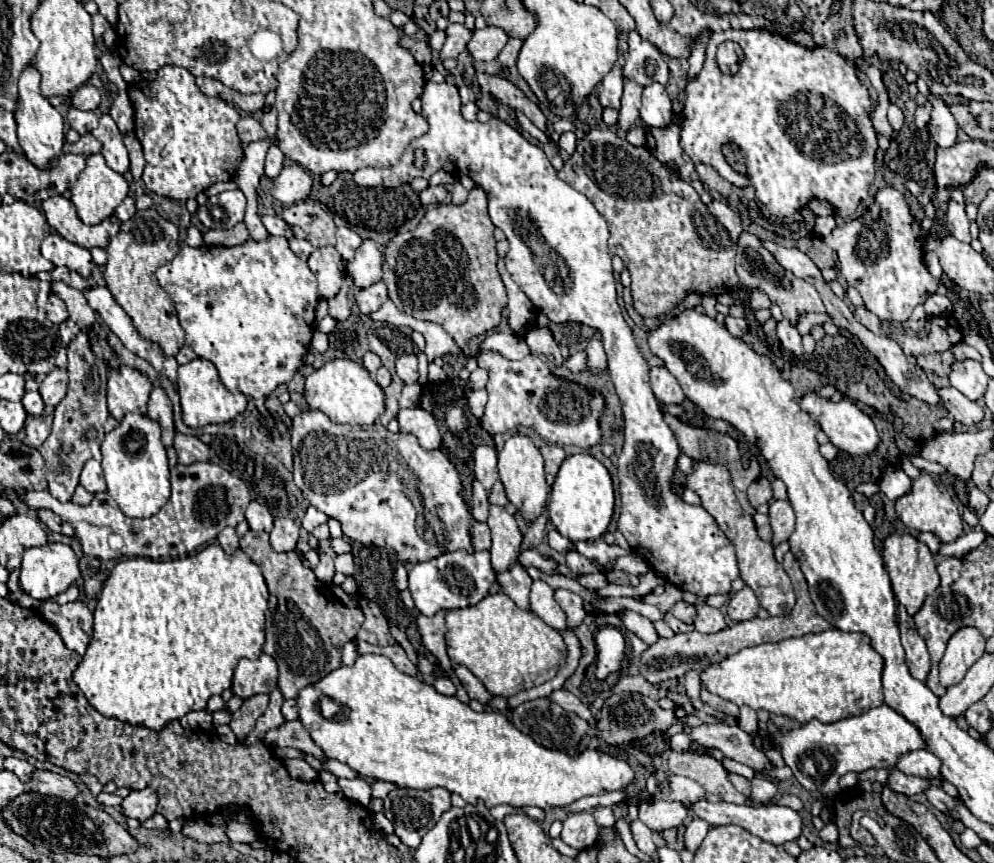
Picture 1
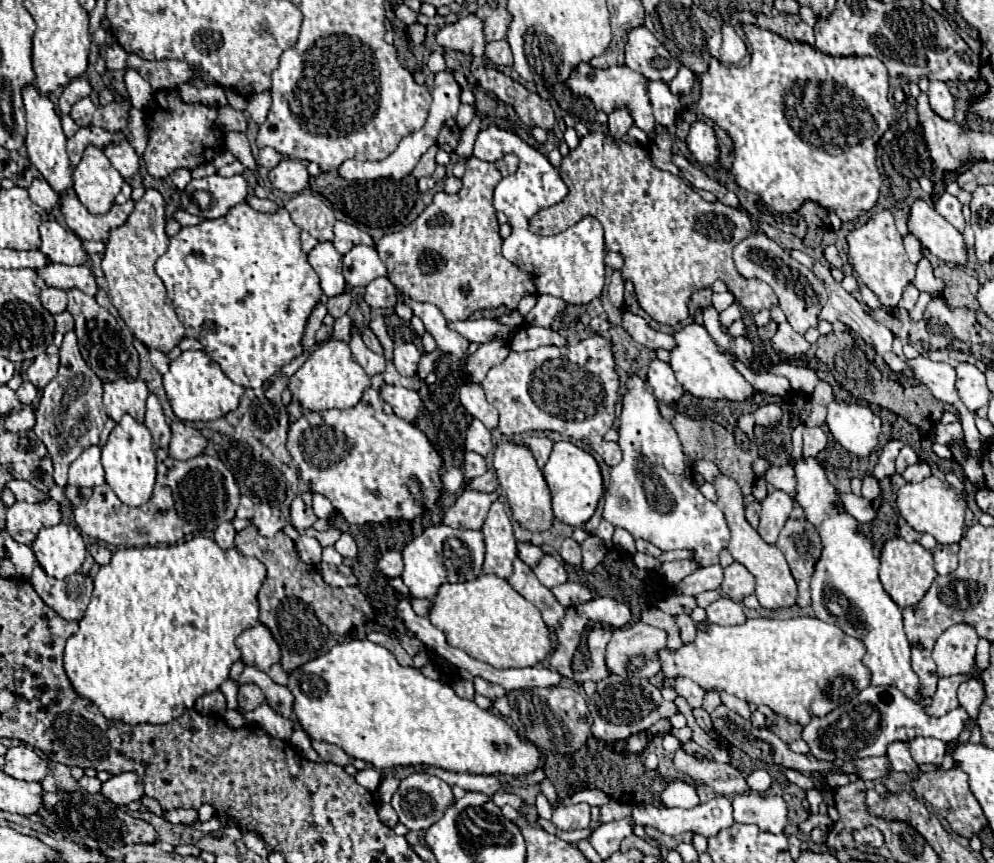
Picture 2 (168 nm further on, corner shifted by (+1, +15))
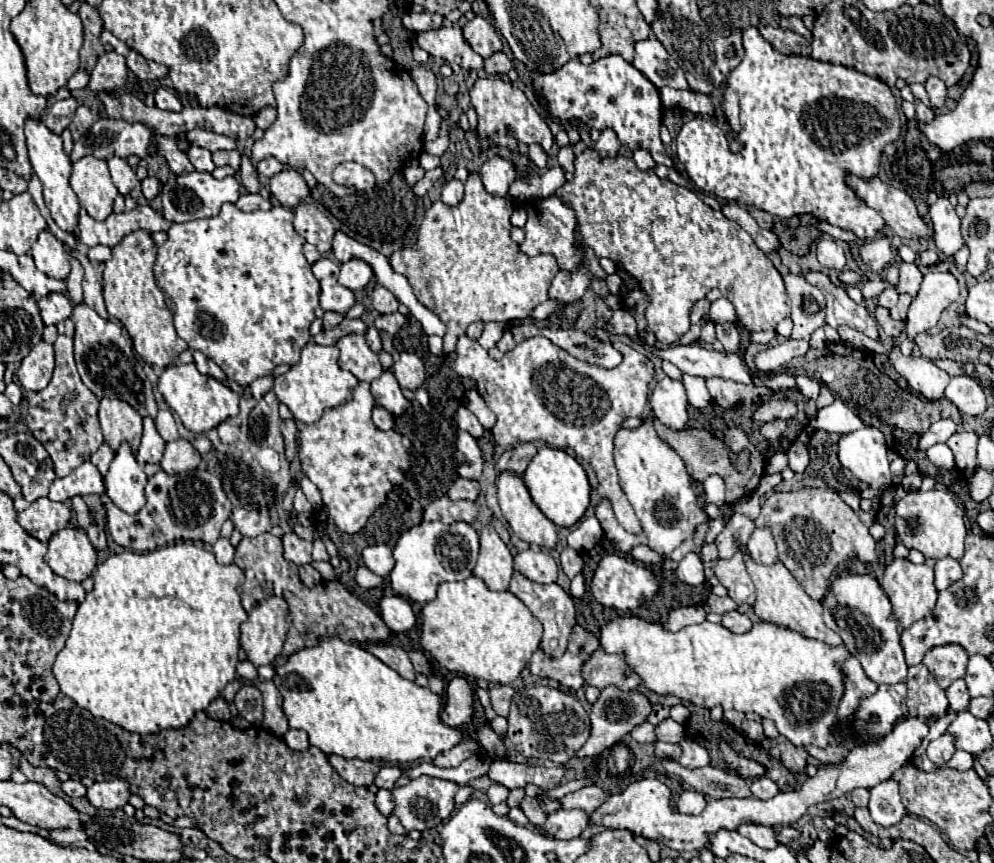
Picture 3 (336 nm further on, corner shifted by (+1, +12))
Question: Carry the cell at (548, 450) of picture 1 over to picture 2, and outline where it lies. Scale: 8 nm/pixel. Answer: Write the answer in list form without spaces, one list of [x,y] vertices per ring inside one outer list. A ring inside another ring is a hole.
[[[534,434],[534,436],[522,438],[522,444],[526,444],[526,446],[534,452],[534,458],[536,458],[538,466],[544,468],[544,464],[548,462],[548,456],[550,456],[550,452],[552,452],[554,442],[552,442],[550,438],[546,438],[546,436],[536,436],[536,434]]]

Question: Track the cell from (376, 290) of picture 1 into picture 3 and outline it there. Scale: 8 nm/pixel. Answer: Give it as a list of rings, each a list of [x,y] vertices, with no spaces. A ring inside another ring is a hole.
[[[376,287],[372,293],[372,305],[378,313],[396,313],[398,311],[398,299],[384,287]]]

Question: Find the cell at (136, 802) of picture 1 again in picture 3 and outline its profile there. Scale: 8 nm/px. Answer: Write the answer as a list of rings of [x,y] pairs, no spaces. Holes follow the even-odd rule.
[[[122,779],[94,783],[86,791],[86,799],[98,809],[124,807],[128,803],[128,797],[130,797],[130,789],[126,787],[126,783],[122,783]]]

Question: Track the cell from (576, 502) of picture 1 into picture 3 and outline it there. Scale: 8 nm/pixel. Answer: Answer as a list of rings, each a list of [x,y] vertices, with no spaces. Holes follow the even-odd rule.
[[[542,447],[522,473],[524,485],[530,491],[530,497],[540,507],[540,511],[558,527],[572,527],[584,515],[590,503],[590,485],[582,465],[562,449]]]

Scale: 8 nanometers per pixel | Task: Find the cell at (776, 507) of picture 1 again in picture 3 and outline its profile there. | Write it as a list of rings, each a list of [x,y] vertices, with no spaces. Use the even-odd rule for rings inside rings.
[[[754,529],[754,533],[750,535],[750,541],[748,541],[748,553],[750,553],[750,559],[754,563],[762,563],[762,565],[772,565],[778,561],[778,555],[776,555],[776,543],[770,535],[770,529]]]

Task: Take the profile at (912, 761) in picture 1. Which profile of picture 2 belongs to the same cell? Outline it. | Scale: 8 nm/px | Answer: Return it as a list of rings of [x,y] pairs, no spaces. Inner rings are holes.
[[[914,738],[912,742],[908,742],[908,748],[916,764],[940,766],[946,754],[946,742],[936,738]]]

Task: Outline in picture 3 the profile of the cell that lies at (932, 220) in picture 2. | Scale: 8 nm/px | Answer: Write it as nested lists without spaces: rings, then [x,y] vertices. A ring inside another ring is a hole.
[[[848,173],[844,177],[844,183],[854,191],[860,201],[876,209],[896,235],[904,239],[926,239],[930,235],[908,193],[880,181],[878,177],[862,179]]]

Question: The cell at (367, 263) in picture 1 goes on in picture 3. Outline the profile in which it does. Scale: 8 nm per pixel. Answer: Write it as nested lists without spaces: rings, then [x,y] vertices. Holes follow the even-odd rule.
[[[352,259],[348,263],[342,263],[340,265],[340,277],[338,277],[338,283],[352,289],[352,291],[358,291],[358,289],[364,289],[368,285],[368,281],[372,279],[372,267],[366,265],[364,261],[360,259]]]

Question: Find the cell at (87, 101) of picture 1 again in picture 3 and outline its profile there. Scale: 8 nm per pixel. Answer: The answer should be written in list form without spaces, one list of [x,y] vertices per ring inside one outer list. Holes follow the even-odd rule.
[[[74,97],[64,99],[64,101],[54,101],[52,107],[46,111],[46,115],[42,117],[42,121],[54,135],[60,135],[70,125],[70,121],[76,113],[76,107],[78,107],[78,103]]]

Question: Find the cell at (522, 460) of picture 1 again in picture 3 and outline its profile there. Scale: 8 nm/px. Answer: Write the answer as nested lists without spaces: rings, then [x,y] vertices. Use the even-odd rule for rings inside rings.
[[[504,471],[502,475],[498,475],[498,503],[500,503],[504,519],[508,521],[510,529],[512,529],[512,533],[516,537],[520,537],[522,541],[526,541],[530,545],[540,545],[540,547],[556,549],[556,545],[558,545],[556,525],[530,499],[530,493],[526,491],[526,485],[522,483],[520,475],[510,475],[510,471]]]

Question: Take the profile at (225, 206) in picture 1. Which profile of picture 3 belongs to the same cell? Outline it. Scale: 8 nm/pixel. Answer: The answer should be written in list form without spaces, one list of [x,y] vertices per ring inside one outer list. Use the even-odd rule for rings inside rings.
[[[186,173],[186,175],[172,175],[168,181],[162,185],[162,215],[164,219],[172,223],[184,223],[192,219],[204,219],[204,217],[214,217],[220,211],[220,205],[224,203],[236,203],[240,197],[238,193],[238,181],[234,177],[226,179],[214,179],[210,173]]]

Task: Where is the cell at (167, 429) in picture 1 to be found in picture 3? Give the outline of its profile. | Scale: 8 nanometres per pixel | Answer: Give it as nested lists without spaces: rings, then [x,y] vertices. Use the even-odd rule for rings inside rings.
[[[144,419],[144,435],[142,435],[142,443],[138,449],[138,461],[142,463],[158,463],[162,459],[162,451],[164,451],[164,439],[158,435],[154,421],[152,419]]]

